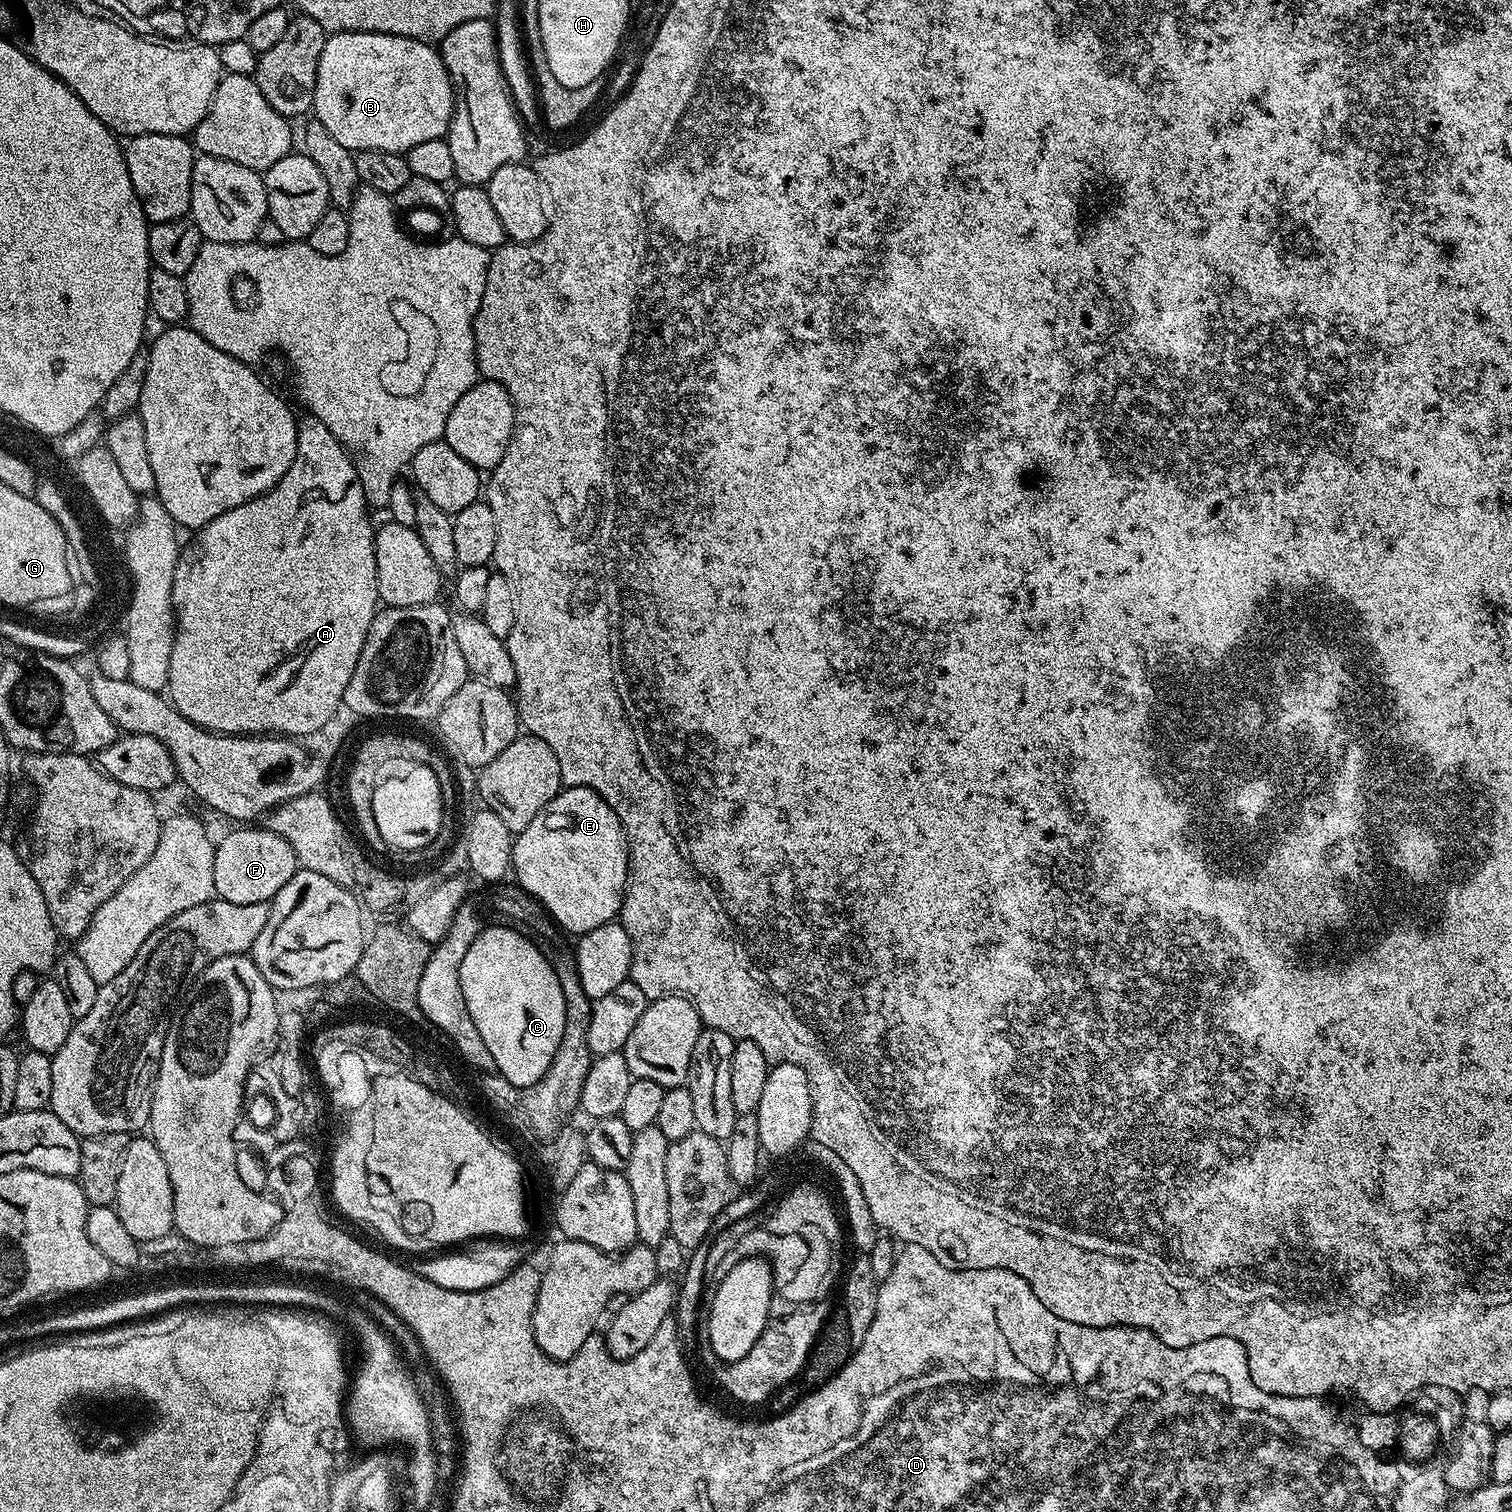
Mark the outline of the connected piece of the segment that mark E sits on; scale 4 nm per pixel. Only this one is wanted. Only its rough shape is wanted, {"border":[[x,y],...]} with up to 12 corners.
{"border":[[565,787],[513,839],[511,871],[561,929],[613,923],[628,841]]}

